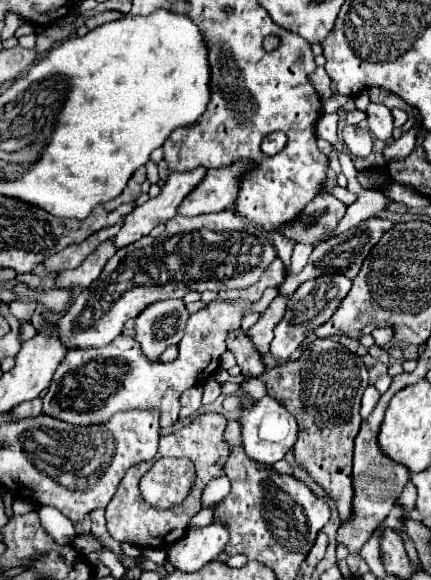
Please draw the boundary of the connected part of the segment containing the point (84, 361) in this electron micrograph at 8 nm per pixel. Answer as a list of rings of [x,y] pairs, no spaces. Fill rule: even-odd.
[[[276,258],[264,272],[262,278],[242,290],[224,290],[218,294],[218,300],[210,302],[208,308],[202,308],[190,314],[184,338],[178,342],[178,358],[174,362],[158,362],[150,364],[138,342],[130,336],[118,336],[104,348],[88,348],[88,350],[68,350],[66,358],[60,362],[50,388],[44,396],[44,414],[78,424],[102,424],[108,422],[116,412],[134,410],[134,408],[158,408],[160,410],[160,426],[170,428],[178,422],[180,412],[180,394],[192,386],[202,384],[218,370],[218,358],[226,352],[226,336],[228,330],[240,328],[242,314],[248,312],[242,306],[226,304],[222,300],[242,298],[242,300],[260,300],[266,288],[278,288],[284,282],[284,264]]]

